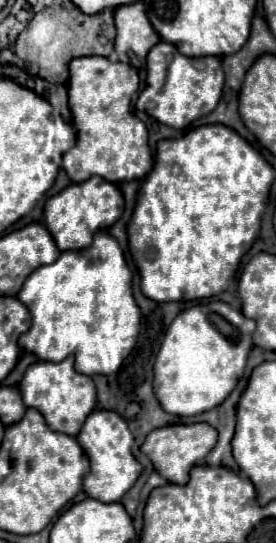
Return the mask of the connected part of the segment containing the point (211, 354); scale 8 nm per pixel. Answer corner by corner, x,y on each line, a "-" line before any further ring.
220,300
210,304
198,304
180,312
170,324
154,362
154,394
160,406
176,416
196,416
222,404
226,396
234,390
238,378
244,374
246,358
252,350
254,328
254,320
248,320
246,316
242,316
242,312
234,310
230,304
224,304

